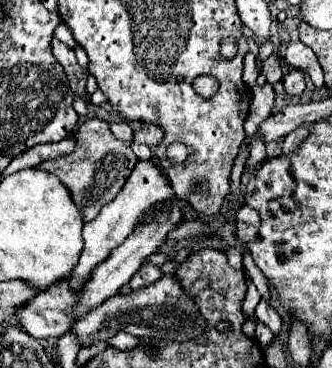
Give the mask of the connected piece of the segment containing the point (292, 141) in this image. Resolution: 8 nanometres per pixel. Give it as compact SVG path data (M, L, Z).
M298 128L294 132L290 132L286 138L284 138L284 144L282 144L282 156L288 156L292 154L300 144L302 140L308 136L308 130L306 128Z

